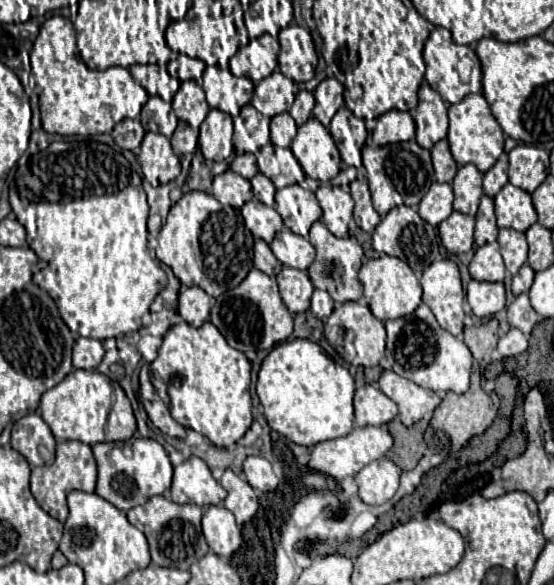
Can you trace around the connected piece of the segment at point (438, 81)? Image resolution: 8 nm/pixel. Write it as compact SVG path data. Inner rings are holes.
M437 26L437 28L431 32L429 40L425 42L423 60L425 60L425 64L427 64L427 72L425 72L427 82L431 84L433 90L437 90L437 92L441 94L441 98L443 98L445 102L455 104L455 102L463 100L467 94L478 93L482 90L482 71L474 50L467 45L455 44L453 38L451 38L451 32L449 32L447 28ZM462 57L476 61L471 71L470 80L467 81L462 80L457 70L457 62L459 62Z

